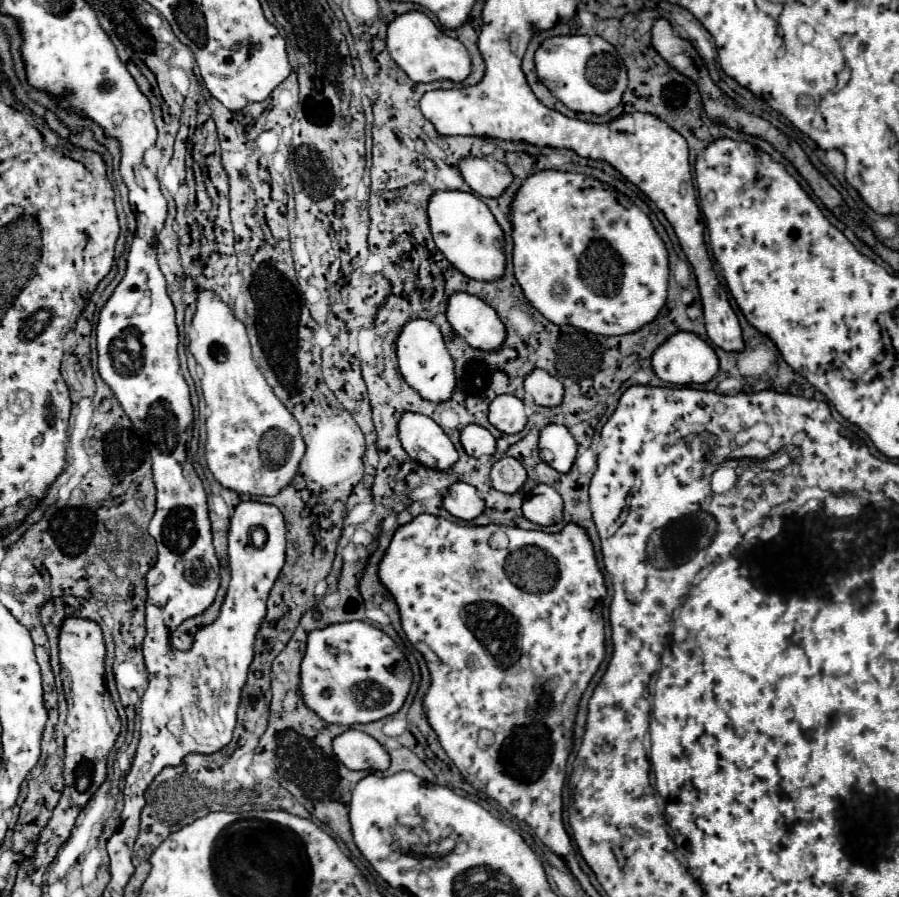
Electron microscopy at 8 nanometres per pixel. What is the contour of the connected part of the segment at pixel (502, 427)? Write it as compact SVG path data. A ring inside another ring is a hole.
M500 395L490 403L490 423L502 433L520 433L526 427L524 403L514 395Z

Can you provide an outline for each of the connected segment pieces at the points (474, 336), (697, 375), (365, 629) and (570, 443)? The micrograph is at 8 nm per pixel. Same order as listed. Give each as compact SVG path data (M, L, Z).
M454 293L448 301L446 317L456 335L466 339L474 349L496 351L506 341L506 325L496 311L470 293Z
M680 331L660 345L652 355L654 373L672 385L704 385L718 373L718 357L714 349L694 333Z
M350 621L350 623L336 623L324 629L312 631L308 635L308 649L302 661L302 699L306 707L316 711L324 721L338 723L338 725L358 725L358 723L374 723L386 719L400 711L404 705L408 691L412 685L412 671L406 663L404 653L398 645L380 629L364 621Z
M548 425L540 433L540 457L560 473L568 473L574 465L578 445L564 425Z

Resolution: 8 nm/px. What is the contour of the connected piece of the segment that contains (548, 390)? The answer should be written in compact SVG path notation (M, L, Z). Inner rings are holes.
M534 369L526 377L524 389L526 389L526 395L530 395L534 403L542 407L556 407L564 399L564 385L542 369Z

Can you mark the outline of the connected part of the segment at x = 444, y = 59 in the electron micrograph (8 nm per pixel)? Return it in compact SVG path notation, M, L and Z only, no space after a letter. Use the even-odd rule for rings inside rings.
M410 11L406 15L396 17L388 27L386 45L388 45L392 59L398 63L400 69L404 69L404 73L412 81L428 83L428 81L448 79L454 83L462 83L472 71L472 61L470 61L466 47L458 39L444 35L432 23L432 19L428 15L424 15L422 11Z

